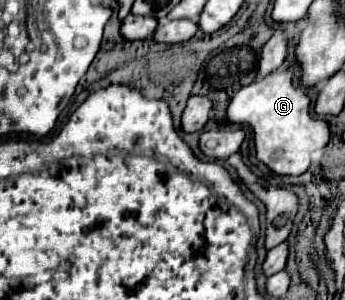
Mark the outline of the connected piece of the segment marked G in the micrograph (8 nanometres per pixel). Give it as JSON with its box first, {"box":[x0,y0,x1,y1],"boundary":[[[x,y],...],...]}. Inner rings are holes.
{"box":[227,67,329,175],"boundary":[[[283,67],[263,79],[241,87],[229,107],[227,119],[237,125],[249,125],[255,133],[257,159],[277,175],[301,175],[311,165],[311,155],[329,143],[329,123],[311,113],[311,97],[299,85],[293,71]]]}

